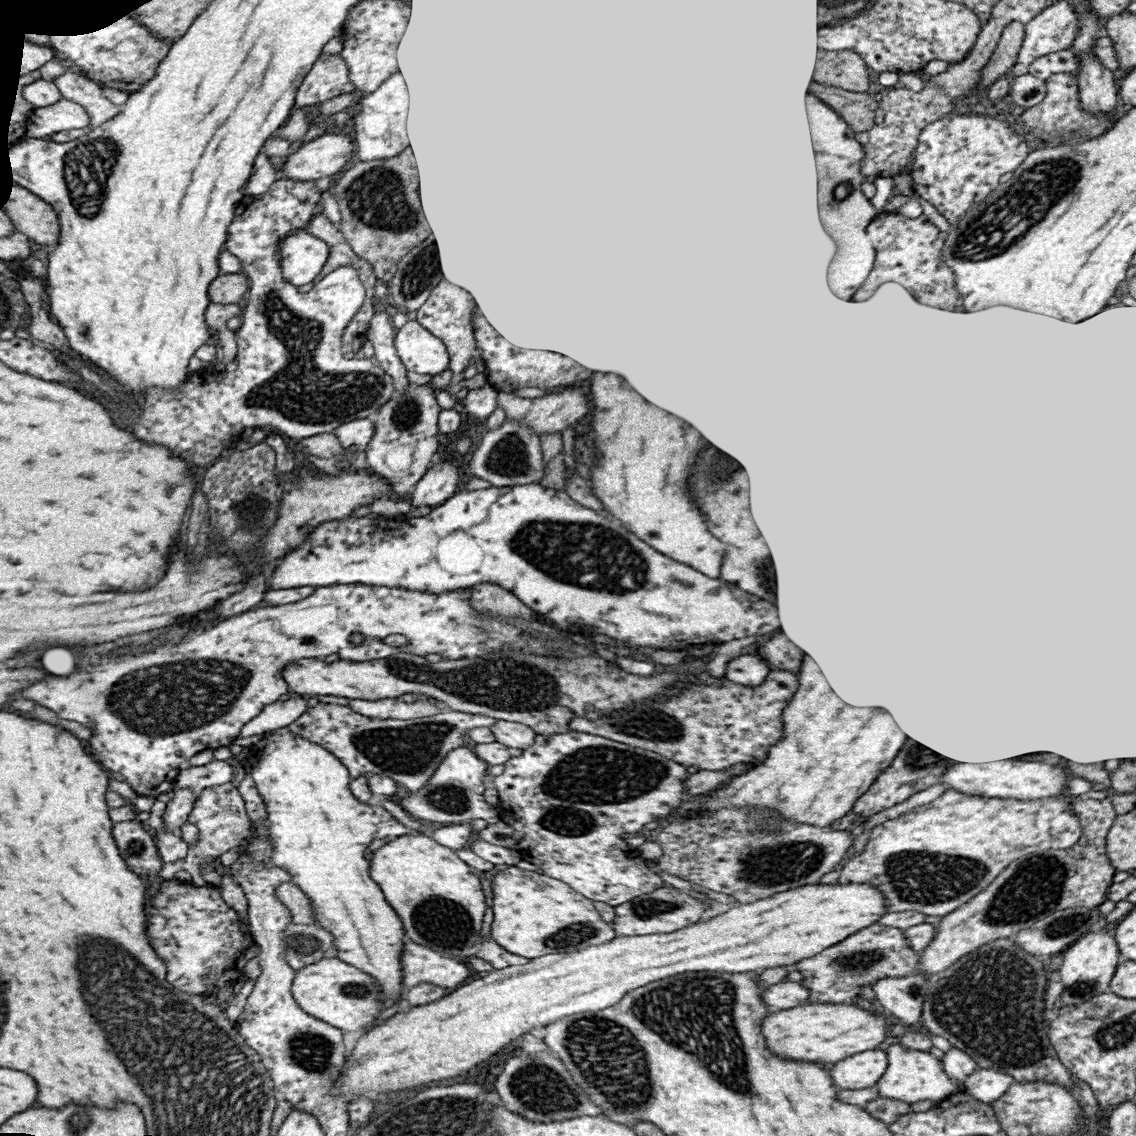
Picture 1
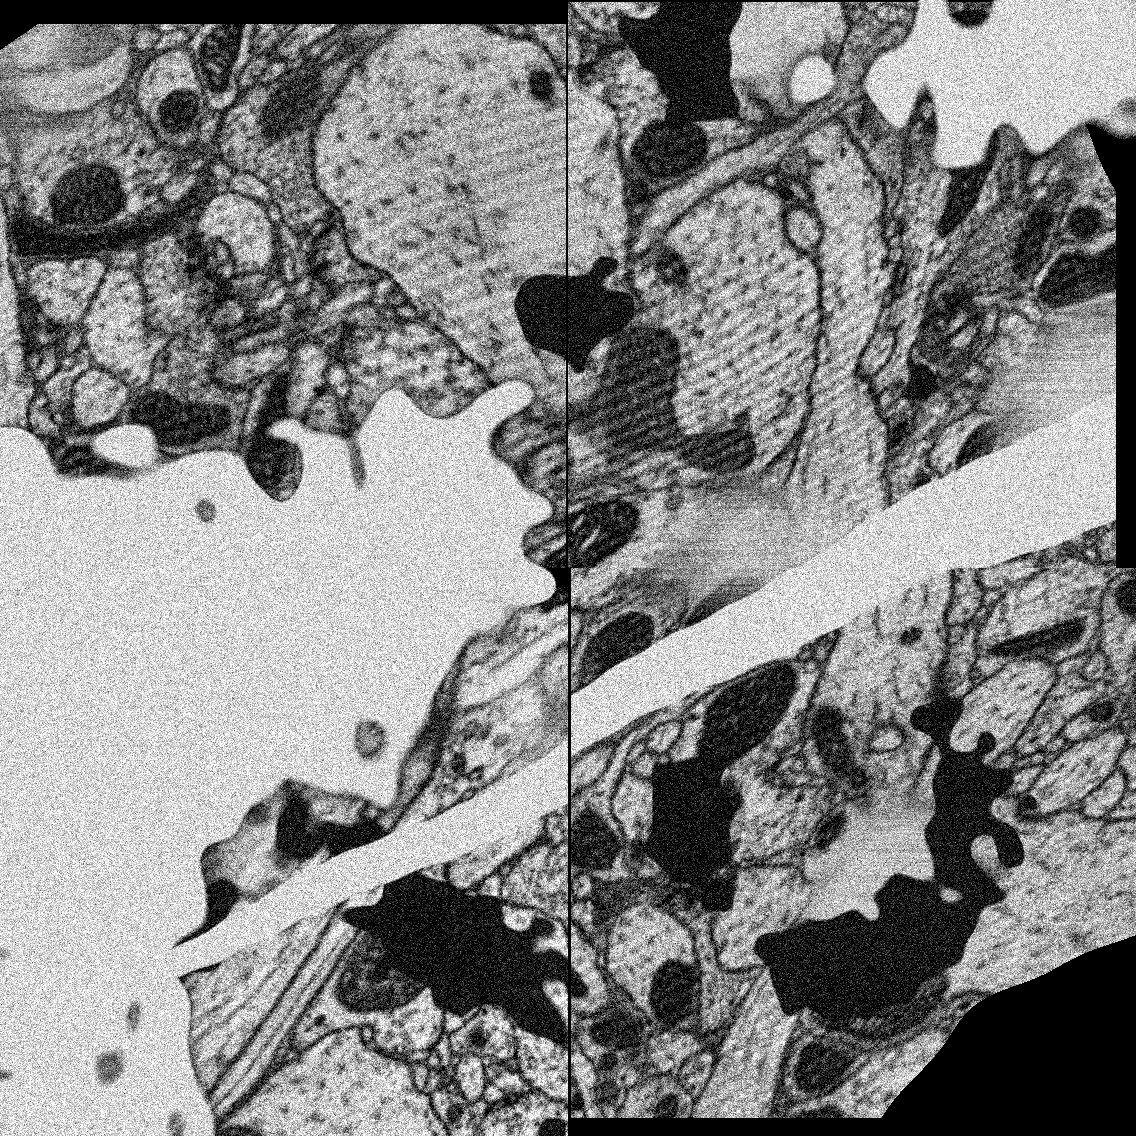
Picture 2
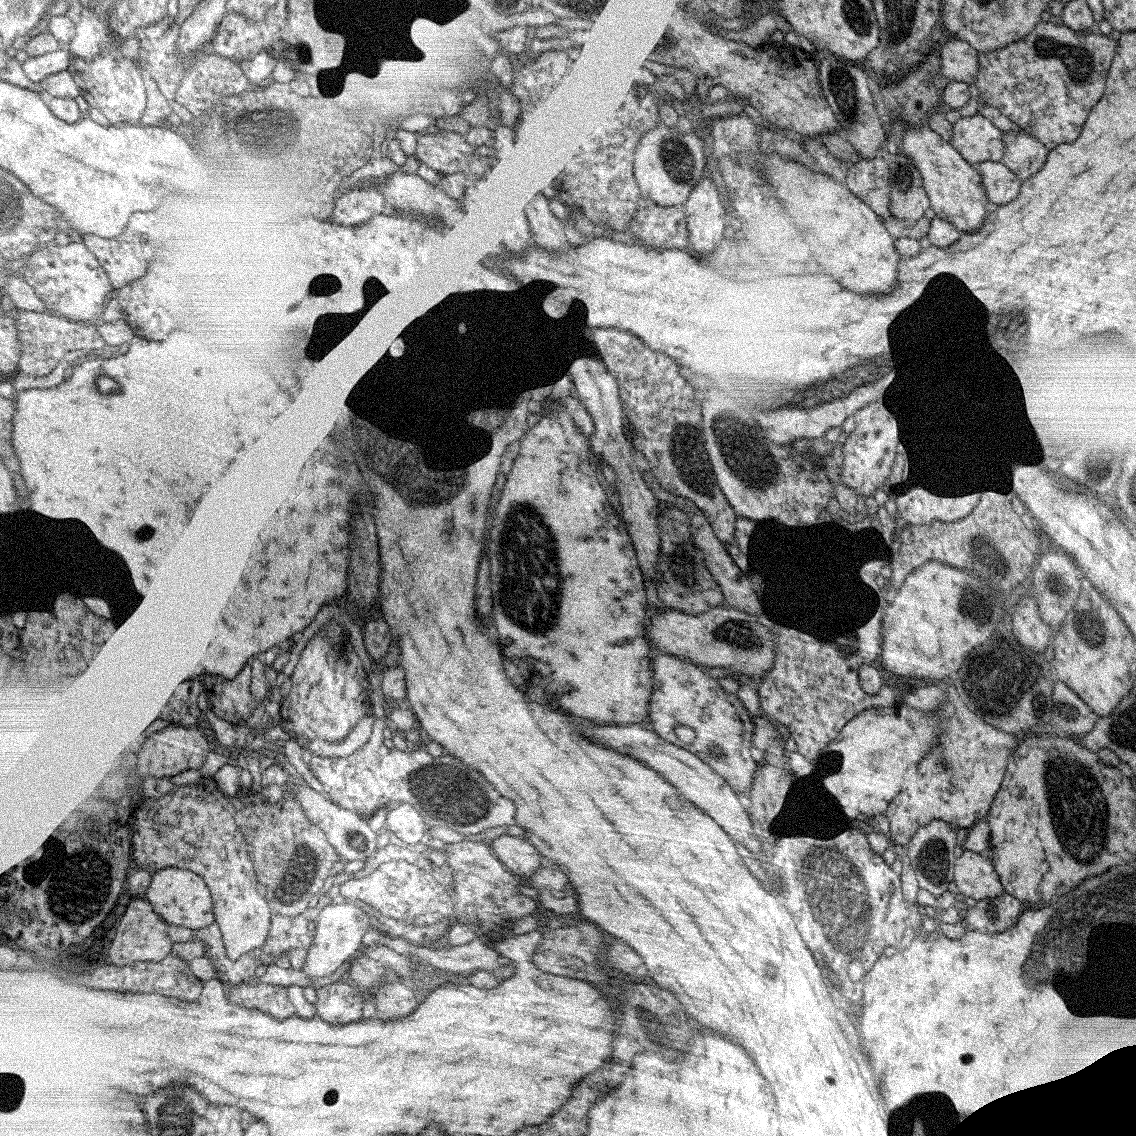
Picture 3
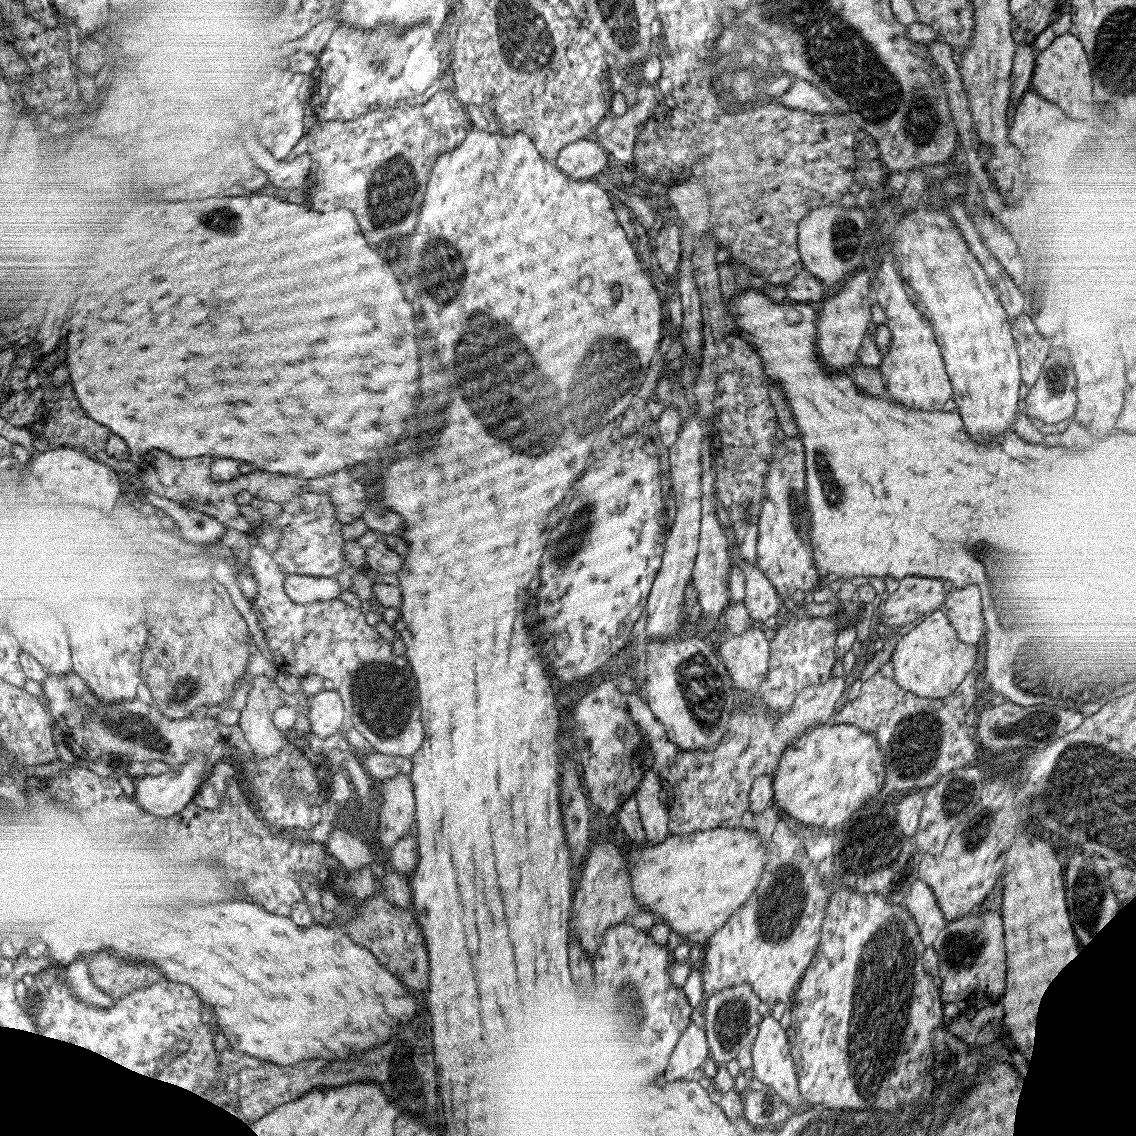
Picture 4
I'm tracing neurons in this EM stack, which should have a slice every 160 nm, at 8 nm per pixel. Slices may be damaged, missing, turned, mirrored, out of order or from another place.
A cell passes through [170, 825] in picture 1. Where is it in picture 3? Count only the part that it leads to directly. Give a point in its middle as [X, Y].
[976, 876]

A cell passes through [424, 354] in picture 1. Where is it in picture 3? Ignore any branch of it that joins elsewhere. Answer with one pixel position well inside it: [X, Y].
[405, 822]

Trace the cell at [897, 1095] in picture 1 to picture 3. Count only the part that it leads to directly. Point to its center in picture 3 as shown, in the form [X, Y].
[978, 140]

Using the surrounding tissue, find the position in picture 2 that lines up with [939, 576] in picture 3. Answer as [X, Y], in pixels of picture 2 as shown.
[673, 945]

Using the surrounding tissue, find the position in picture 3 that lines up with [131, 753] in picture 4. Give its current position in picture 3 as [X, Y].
[278, 947]

